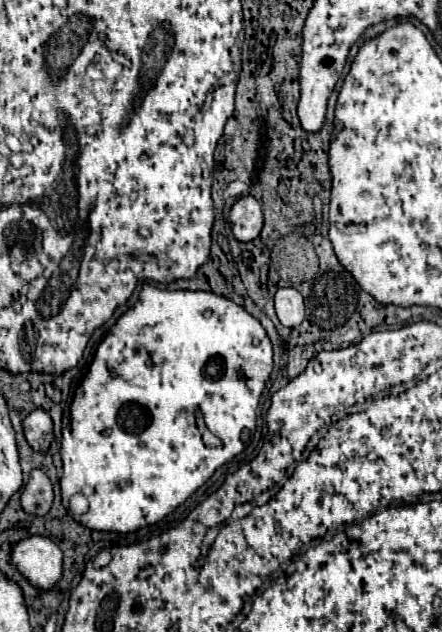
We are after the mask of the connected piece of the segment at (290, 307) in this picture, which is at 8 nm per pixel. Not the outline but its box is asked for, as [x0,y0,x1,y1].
[275,289,305,327]

